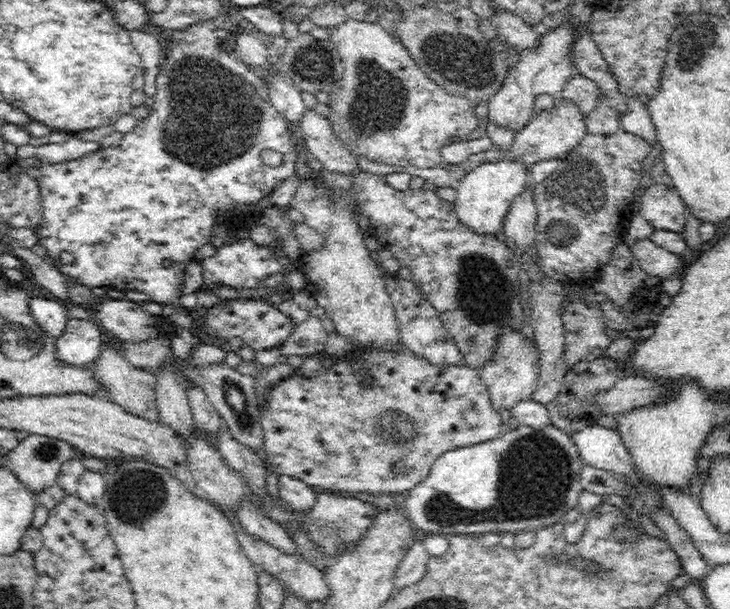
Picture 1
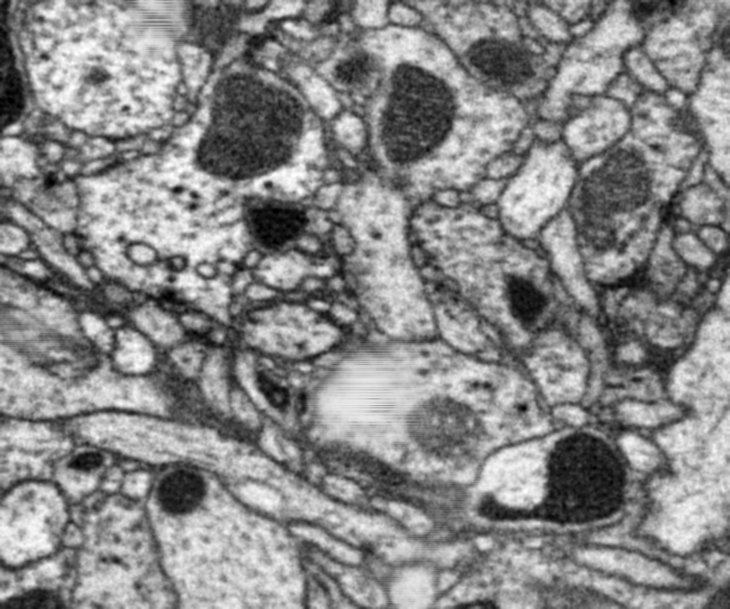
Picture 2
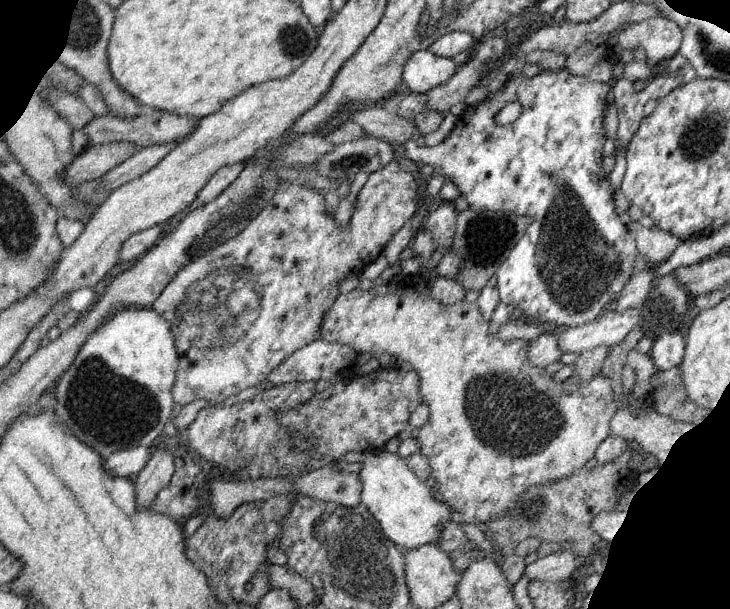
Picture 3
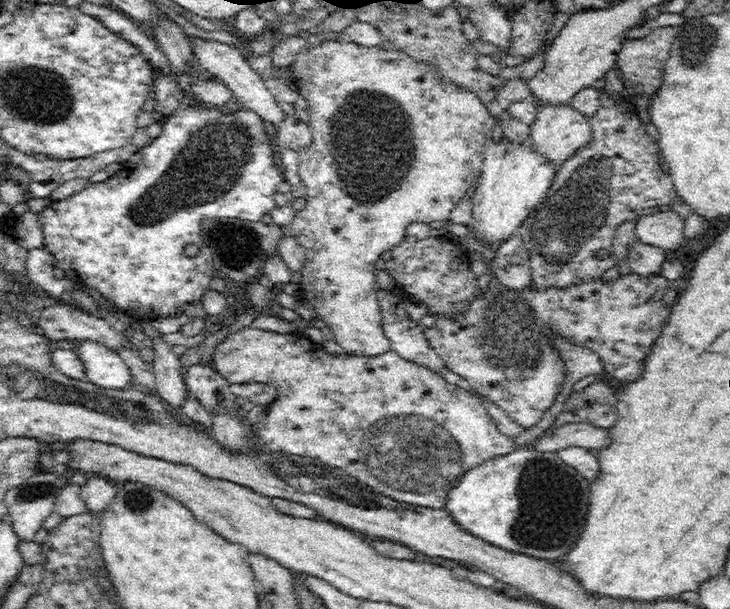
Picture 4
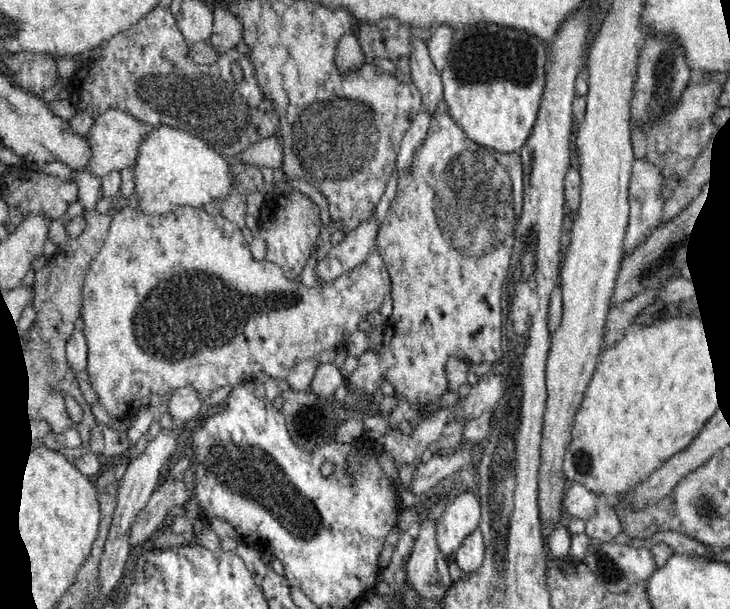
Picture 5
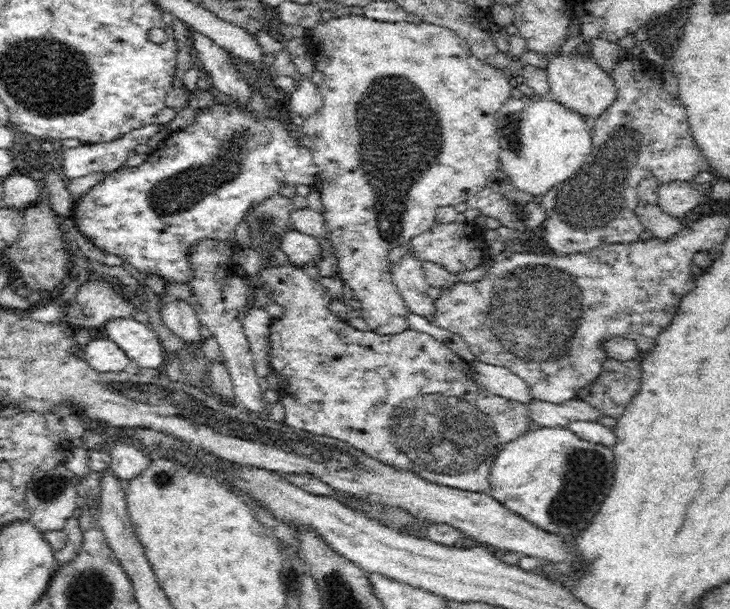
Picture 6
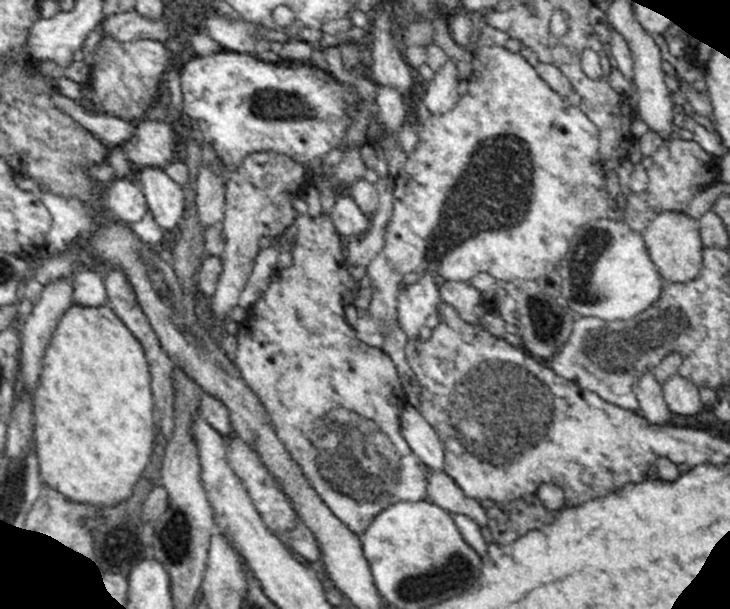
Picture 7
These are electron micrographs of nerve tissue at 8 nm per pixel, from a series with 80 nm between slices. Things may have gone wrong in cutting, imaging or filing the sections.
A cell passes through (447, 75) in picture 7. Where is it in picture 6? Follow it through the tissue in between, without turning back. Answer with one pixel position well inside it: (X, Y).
(307, 98)

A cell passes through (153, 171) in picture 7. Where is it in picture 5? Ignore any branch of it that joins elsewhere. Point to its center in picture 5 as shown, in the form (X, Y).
(462, 515)

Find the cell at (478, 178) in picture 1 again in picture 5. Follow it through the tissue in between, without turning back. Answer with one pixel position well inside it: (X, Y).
(173, 169)

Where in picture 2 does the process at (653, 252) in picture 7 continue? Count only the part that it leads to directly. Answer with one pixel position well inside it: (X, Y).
(596, 129)

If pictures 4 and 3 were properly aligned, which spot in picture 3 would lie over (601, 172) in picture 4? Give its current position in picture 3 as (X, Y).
(383, 602)

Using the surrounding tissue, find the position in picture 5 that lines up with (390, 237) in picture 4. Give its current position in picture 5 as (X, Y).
(269, 277)

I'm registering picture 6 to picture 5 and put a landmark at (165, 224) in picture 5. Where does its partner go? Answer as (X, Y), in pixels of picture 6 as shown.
(488, 127)

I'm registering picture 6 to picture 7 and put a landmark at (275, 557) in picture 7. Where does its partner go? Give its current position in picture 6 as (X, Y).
(439, 562)

